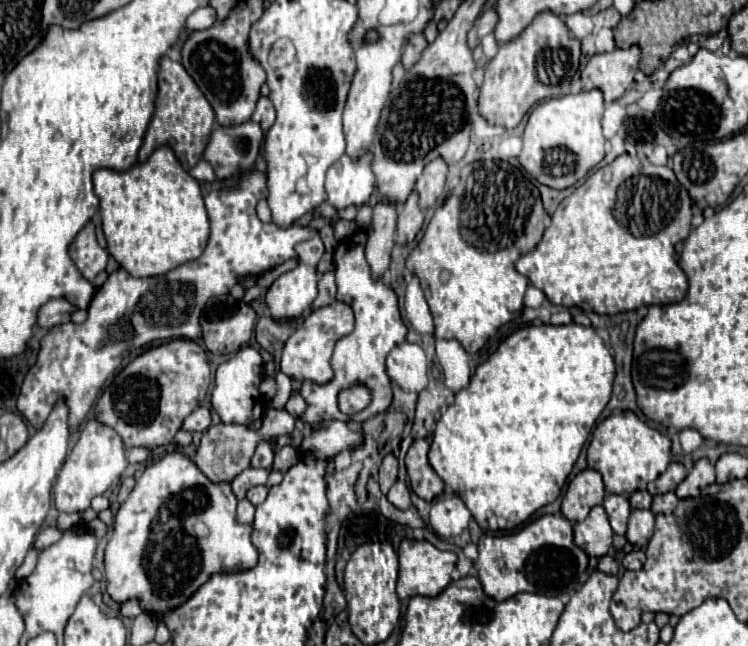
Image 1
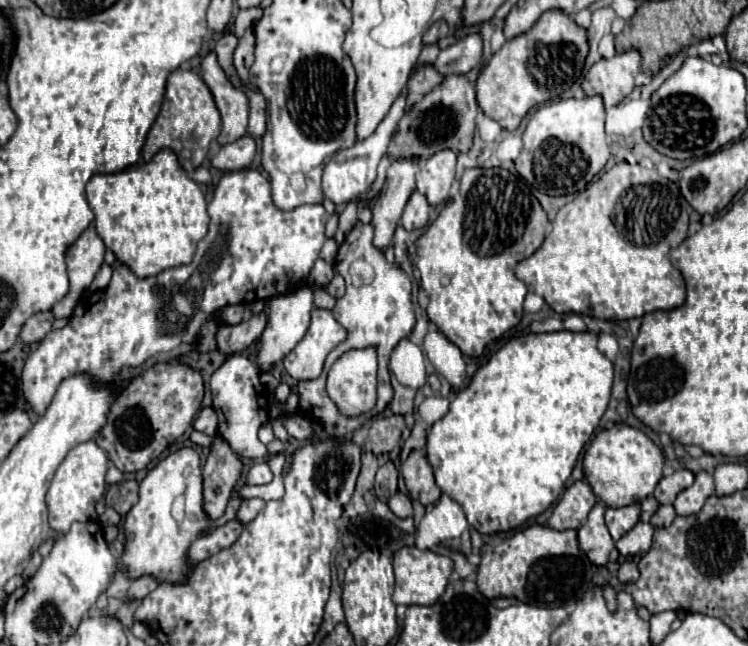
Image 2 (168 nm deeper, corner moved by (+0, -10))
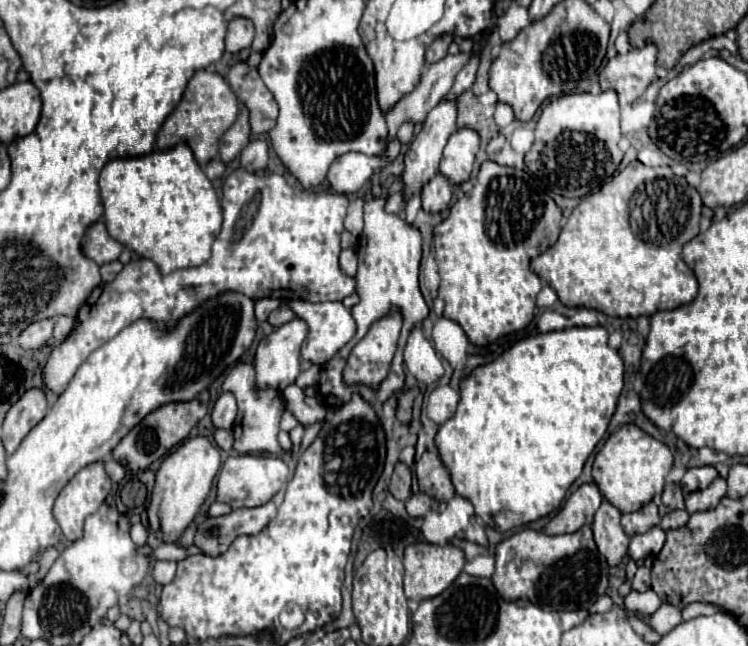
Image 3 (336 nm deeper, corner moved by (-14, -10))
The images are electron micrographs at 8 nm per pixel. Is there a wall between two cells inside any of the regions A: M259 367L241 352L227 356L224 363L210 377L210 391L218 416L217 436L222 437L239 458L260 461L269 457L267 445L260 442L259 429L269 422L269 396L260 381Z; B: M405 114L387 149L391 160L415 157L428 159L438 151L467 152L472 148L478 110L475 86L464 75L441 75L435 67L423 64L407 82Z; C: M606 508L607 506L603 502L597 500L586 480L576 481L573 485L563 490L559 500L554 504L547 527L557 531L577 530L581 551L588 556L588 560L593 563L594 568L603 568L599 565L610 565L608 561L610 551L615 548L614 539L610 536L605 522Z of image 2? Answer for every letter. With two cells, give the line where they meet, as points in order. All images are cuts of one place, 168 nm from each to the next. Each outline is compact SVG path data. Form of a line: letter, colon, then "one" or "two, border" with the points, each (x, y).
A: one
B: two, border (445, 76), (425, 95), (405, 112)
C: two, border (598, 501), (587, 513), (585, 523), (576, 529)

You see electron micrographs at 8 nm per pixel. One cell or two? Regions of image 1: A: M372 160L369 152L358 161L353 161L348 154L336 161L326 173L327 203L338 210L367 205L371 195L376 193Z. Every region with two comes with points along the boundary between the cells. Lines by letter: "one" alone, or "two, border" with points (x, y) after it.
A: one

